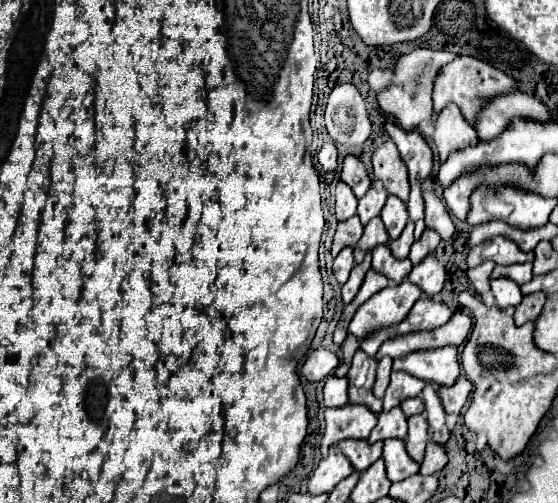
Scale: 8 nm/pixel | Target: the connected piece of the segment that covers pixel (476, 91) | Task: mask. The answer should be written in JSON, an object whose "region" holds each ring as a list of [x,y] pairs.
{"region":[[[457,57],[453,63],[449,63],[447,67],[443,67],[443,73],[437,75],[435,79],[435,89],[433,89],[433,107],[435,113],[439,113],[443,107],[447,107],[449,103],[455,103],[463,117],[475,125],[477,123],[477,115],[483,111],[483,107],[487,105],[487,101],[499,97],[499,95],[507,95],[519,89],[519,81],[513,79],[511,75],[507,75],[505,71],[499,71],[495,67],[491,67],[485,61],[479,59],[471,59],[471,57]]]}

